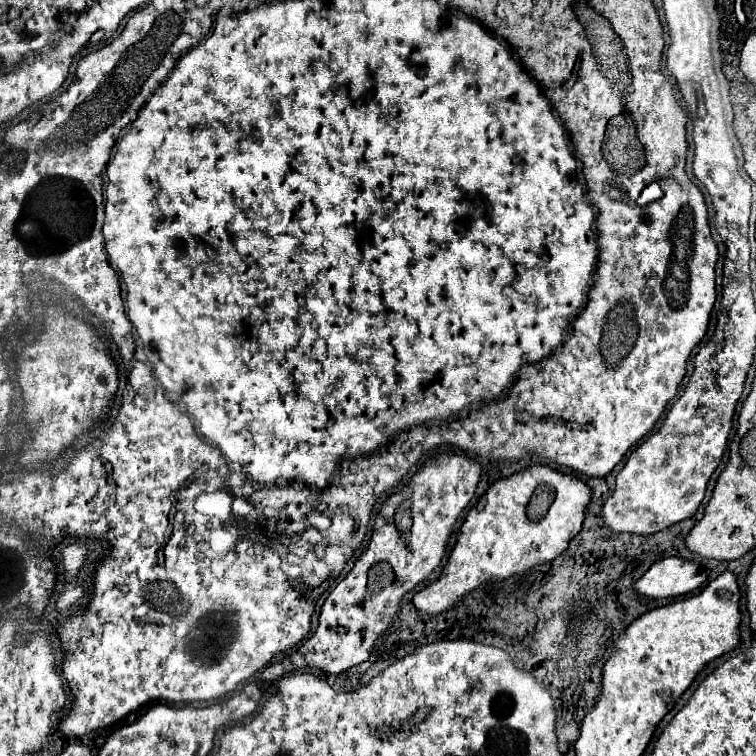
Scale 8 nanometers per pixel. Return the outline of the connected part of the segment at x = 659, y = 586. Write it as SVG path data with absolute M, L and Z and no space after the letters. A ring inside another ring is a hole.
M671 556L655 562L635 584L635 590L649 598L685 596L705 584L709 578L695 562Z

